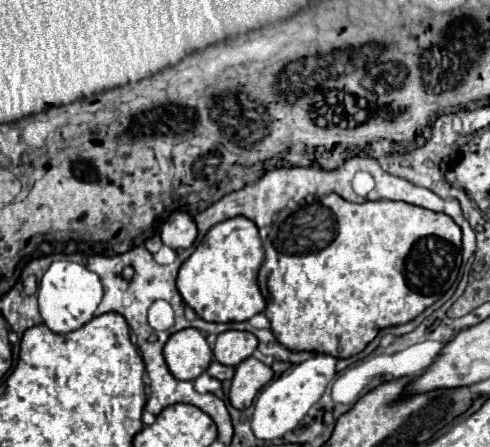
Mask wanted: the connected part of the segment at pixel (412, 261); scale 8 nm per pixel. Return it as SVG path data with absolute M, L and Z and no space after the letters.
M338 194L322 196L322 198L316 198L312 204L300 206L296 212L288 214L288 218L276 220L276 228L274 228L272 236L274 236L272 238L274 248L278 252L282 252L282 256L278 258L276 270L272 270L272 274L268 276L268 288L270 288L272 300L268 302L264 314L272 324L272 332L274 332L276 340L292 352L330 354L334 358L352 358L358 352L362 352L378 336L380 330L390 328L390 326L400 326L400 324L414 320L418 314L422 314L428 306L432 306L438 298L442 298L446 294L446 290L454 284L458 270L460 270L460 262L462 262L462 246L460 246L462 232L450 216L440 214L440 212L432 212L432 210L426 210L420 206L412 206L406 202L392 202L392 200L354 204L354 202L342 200Z

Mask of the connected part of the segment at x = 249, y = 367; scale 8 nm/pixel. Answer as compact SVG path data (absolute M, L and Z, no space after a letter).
M254 356L246 358L238 368L232 378L232 388L230 388L230 404L238 410L244 410L252 404L256 394L274 378L274 372L270 366L262 364Z

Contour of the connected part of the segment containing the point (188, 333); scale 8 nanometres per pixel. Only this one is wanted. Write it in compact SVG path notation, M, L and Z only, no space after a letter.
M186 328L168 338L164 358L174 378L196 380L212 364L212 348L200 330Z

